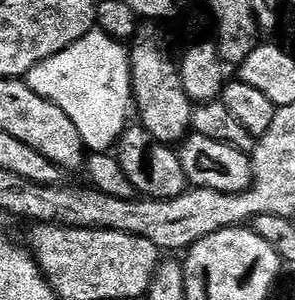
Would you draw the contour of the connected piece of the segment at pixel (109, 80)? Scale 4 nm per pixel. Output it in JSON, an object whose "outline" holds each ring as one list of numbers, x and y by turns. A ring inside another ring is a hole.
{"outline":[[93,29,69,44,69,48,57,52,57,56,49,56,49,60,25,75,25,81,33,92,57,104,77,124,77,132,81,132,88,151,114,147,129,125,127,113,133,110,131,55,120,39,104,30]]}

